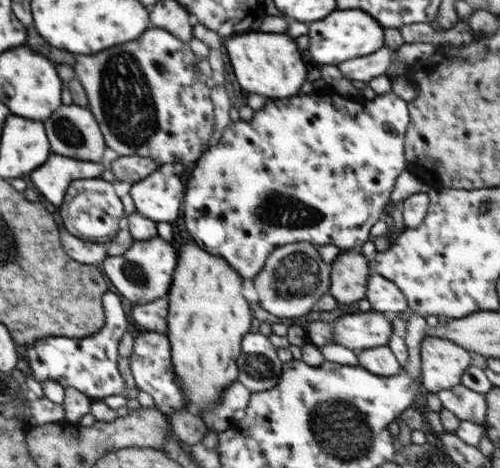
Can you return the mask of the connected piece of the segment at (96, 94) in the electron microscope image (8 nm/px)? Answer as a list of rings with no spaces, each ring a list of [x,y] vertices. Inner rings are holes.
[[[155,26],[147,28],[147,30],[135,40],[129,43],[115,45],[115,47],[111,47],[111,49],[107,49],[107,51],[97,53],[97,55],[77,55],[77,59],[75,59],[76,77],[79,77],[79,81],[81,81],[83,87],[85,87],[85,91],[87,91],[88,107],[90,111],[93,111],[93,115],[95,115],[99,127],[101,127],[101,133],[103,133],[103,137],[105,137],[107,147],[111,147],[119,156],[149,157],[160,165],[164,163],[174,164],[175,162],[185,165],[189,163],[189,161],[195,163],[199,160],[200,156],[203,155],[201,148],[211,140],[215,119],[213,102],[211,102],[211,88],[209,88],[205,82],[201,82],[198,79],[198,74],[195,72],[196,62],[197,59],[190,46],[187,46],[183,40],[179,40],[179,38],[165,30],[165,28]]]

